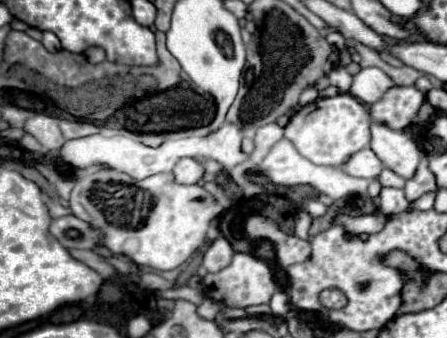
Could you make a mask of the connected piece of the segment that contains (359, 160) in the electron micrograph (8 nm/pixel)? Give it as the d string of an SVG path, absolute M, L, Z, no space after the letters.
M361 149L357 153L353 153L341 167L339 167L343 173L351 175L351 177L361 177L361 179L375 179L383 165L381 161L373 155L371 149Z

